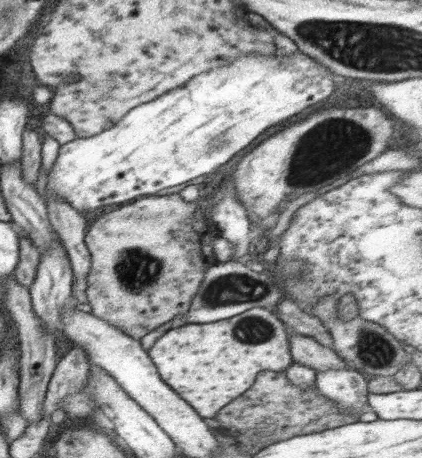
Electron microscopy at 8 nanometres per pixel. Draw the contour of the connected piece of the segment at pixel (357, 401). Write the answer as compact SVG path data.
M348 367L327 369L315 375L316 389L320 395L338 402L338 407L357 413L370 410L368 405L368 377Z

